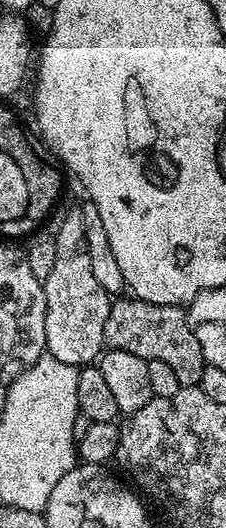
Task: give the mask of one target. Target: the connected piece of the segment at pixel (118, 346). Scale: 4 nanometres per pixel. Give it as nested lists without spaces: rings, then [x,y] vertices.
[[[135,297],[115,300],[106,317],[105,344],[111,350],[134,353],[134,357],[166,361],[181,385],[192,385],[199,380],[202,370],[198,337],[194,337],[187,314],[180,307],[154,305]]]

